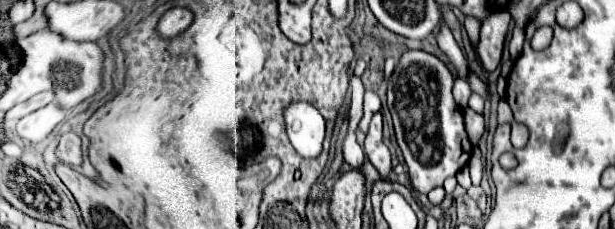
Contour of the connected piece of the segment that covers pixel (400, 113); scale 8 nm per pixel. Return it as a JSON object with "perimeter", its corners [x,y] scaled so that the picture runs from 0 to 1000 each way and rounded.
{"perimeter":[[[662,218],[629,358],[629,463],[675,830],[694,847],[720,812],[724,777],[740,769],[761,712],[766,629],[756,576],[753,489],[733,419],[733,314],[714,253],[688,218]]]}

